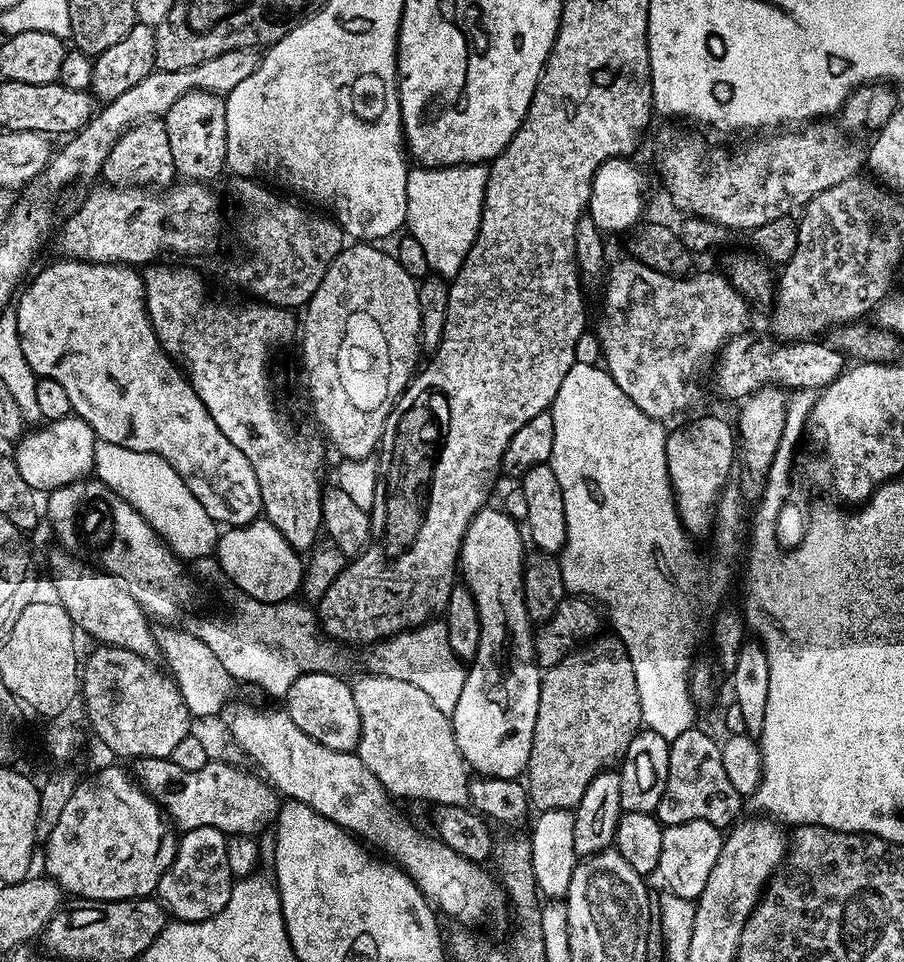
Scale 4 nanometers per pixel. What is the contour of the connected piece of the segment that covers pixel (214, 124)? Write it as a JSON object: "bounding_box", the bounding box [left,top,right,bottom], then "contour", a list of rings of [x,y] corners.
{"bounding_box":[162,92,226,182],"contour":[[[191,92],[178,98],[162,117],[170,134],[170,154],[174,154],[177,177],[188,182],[212,182],[226,168],[225,97],[214,92]]]}

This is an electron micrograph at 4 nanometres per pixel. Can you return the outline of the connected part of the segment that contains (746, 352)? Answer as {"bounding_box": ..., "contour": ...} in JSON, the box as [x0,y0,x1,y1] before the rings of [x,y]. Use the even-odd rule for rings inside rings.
{"bounding_box":[712,334,846,401],"contour":[[[741,334],[729,340],[714,364],[716,373],[712,380],[716,383],[716,392],[728,400],[743,401],[744,397],[767,386],[781,386],[786,390],[816,394],[829,388],[846,370],[846,357],[823,339],[773,342],[771,339],[755,340],[748,335]]]}

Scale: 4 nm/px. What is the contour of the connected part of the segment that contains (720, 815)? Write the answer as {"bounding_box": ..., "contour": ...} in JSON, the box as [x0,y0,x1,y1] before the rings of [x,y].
{"bounding_box":[654,726,742,830],"contour":[[[693,726],[670,741],[670,774],[666,774],[666,790],[662,790],[662,802],[654,813],[660,823],[667,826],[701,820],[724,830],[737,823],[740,804],[742,798],[722,767],[718,740],[700,726]]]}

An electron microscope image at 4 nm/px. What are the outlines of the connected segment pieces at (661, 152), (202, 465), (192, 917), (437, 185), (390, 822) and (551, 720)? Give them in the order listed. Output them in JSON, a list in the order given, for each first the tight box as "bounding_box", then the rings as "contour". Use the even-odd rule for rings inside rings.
[{"bounding_box":[656,122,867,232],"contour":[[[809,122],[799,130],[765,135],[765,140],[752,140],[729,156],[720,148],[708,148],[700,136],[672,128],[661,138],[656,152],[660,180],[669,198],[685,208],[685,213],[712,220],[729,230],[748,232],[774,218],[792,216],[822,190],[846,182],[865,167],[867,147],[863,143],[847,144],[845,133],[828,132],[824,124]]]},{"bounding_box":[15,258,262,528],"contour":[[[60,258],[57,264],[52,264],[49,268],[44,268],[36,277],[31,277],[32,285],[23,294],[19,295],[15,313],[18,326],[18,338],[21,339],[22,353],[26,356],[37,377],[58,382],[66,389],[66,395],[70,398],[70,406],[73,413],[85,420],[94,430],[94,434],[100,440],[110,442],[114,446],[122,446],[130,450],[138,450],[146,454],[158,454],[178,470],[182,482],[190,486],[190,494],[202,502],[202,510],[210,514],[210,518],[224,526],[240,528],[244,524],[251,524],[253,520],[259,520],[262,516],[262,498],[258,490],[258,478],[254,478],[254,466],[250,466],[250,461],[246,459],[246,454],[238,450],[238,446],[230,443],[230,438],[218,430],[218,425],[214,418],[210,418],[210,410],[202,406],[202,398],[192,385],[188,383],[188,377],[174,363],[171,356],[160,346],[160,340],[156,337],[156,331],[152,328],[152,321],[148,318],[148,309],[144,306],[144,282],[141,273],[135,267],[126,264],[92,264],[89,260],[74,260],[71,258]]]},{"bounding_box":[158,826,234,924],"contour":[[[210,826],[187,829],[179,837],[176,857],[160,879],[158,899],[177,921],[193,924],[218,914],[232,898],[234,877],[226,860],[228,836]]]},{"bounding_box":[406,164,488,278],"contour":[[[456,164],[452,168],[421,168],[413,167],[408,173],[408,181],[406,182],[406,202],[408,203],[408,219],[406,221],[407,231],[414,238],[418,238],[418,243],[422,245],[422,250],[426,254],[426,262],[429,269],[437,277],[451,278],[458,274],[458,270],[464,265],[466,254],[470,250],[470,246],[474,242],[474,238],[478,234],[478,226],[482,218],[482,210],[484,209],[484,191],[488,182],[488,168],[484,164]]]},{"bounding_box":[228,704,506,926],"contour":[[[240,704],[232,712],[228,728],[237,746],[257,764],[255,767],[281,797],[310,806],[310,810],[330,818],[330,822],[361,841],[377,844],[387,857],[408,873],[429,904],[456,920],[465,920],[468,923],[465,925],[472,926],[487,912],[505,907],[506,897],[497,877],[477,861],[462,858],[440,839],[419,832],[400,813],[396,805],[399,803],[382,786],[382,782],[370,774],[366,762],[362,762],[355,752],[330,750],[330,746],[314,742],[310,734],[302,734],[302,730],[294,726],[287,711],[279,711],[259,712],[248,704]]]},{"bounding_box":[526,634,642,812],"contour":[[[601,634],[580,645],[562,662],[543,669],[540,677],[538,718],[534,722],[534,742],[526,769],[526,787],[533,809],[545,812],[555,808],[575,810],[586,794],[586,786],[598,773],[624,757],[630,742],[642,728],[642,706],[638,702],[638,682],[626,646],[614,634]]]}]

